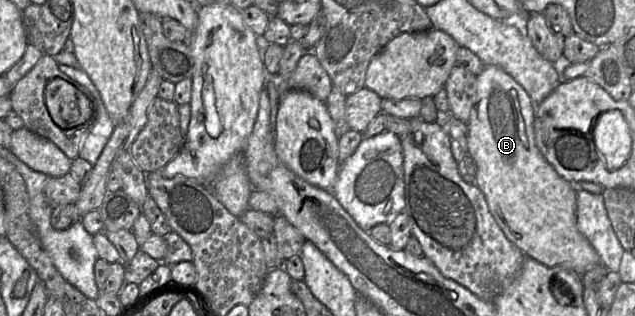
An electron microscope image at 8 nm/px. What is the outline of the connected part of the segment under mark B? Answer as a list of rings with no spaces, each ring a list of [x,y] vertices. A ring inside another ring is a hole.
[[[485,65],[482,72],[477,76],[477,91],[475,104],[471,110],[470,118],[467,122],[468,126],[468,151],[467,155],[471,156],[476,163],[477,172],[475,184],[483,193],[488,208],[496,223],[503,231],[505,236],[515,244],[527,257],[542,263],[547,267],[565,266],[572,268],[578,273],[583,274],[588,268],[595,266],[600,262],[600,257],[586,239],[586,237],[579,231],[576,222],[576,190],[573,184],[560,177],[555,169],[546,161],[541,154],[535,142],[534,134],[534,118],[535,118],[535,105],[524,90],[524,88],[515,81],[503,69],[494,65]]]

